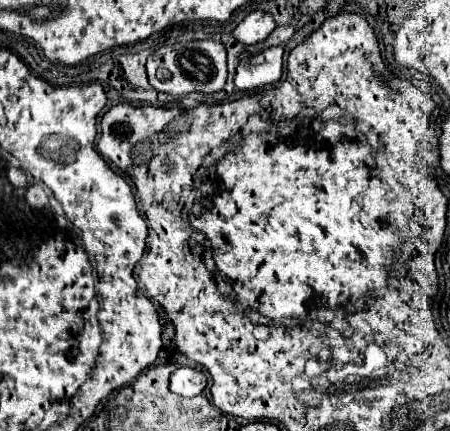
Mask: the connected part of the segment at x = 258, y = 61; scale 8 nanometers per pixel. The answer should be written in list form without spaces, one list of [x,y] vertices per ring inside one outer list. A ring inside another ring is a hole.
[[[269,48],[253,58],[241,60],[235,74],[235,86],[241,92],[251,92],[275,84],[283,74],[283,48]]]

